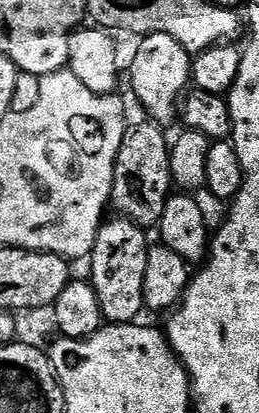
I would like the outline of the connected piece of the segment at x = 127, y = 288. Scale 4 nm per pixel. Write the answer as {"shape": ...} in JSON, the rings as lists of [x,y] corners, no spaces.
{"shape":[[[111,217],[100,227],[89,256],[91,288],[101,301],[101,313],[111,325],[131,325],[139,314],[144,314],[145,261],[149,250],[148,232],[135,224],[131,217]]]}

